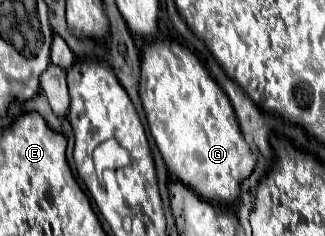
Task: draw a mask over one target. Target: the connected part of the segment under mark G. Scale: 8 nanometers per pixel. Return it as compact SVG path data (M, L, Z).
M174 41L150 43L142 57L140 97L168 171L206 201L234 203L240 183L256 167L256 155L242 137L230 99L200 59Z

